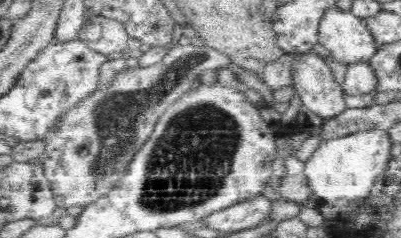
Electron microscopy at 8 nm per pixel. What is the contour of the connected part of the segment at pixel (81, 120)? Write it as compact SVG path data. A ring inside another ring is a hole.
M177 44L171 47L169 53L159 63L124 70L116 75L115 81L109 88L95 90L95 93L84 99L77 109L65 115L61 129L55 135L49 135L49 139L45 141L46 150L39 157L57 205L65 209L75 205L86 208L107 197L117 187L121 187L121 182L129 173L128 169L133 165L139 151L145 147L145 143L152 138L155 127L165 115L165 111L168 111L182 95L194 89L196 80L203 71L230 67L229 58L205 45Z

